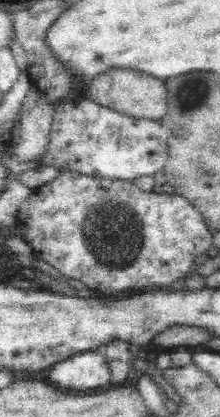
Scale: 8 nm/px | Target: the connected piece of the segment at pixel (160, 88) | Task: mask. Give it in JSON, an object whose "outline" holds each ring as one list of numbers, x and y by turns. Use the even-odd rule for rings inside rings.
{"outline":[[110,70,96,79,92,79,87,86,85,96,120,114,136,117,136,119,146,119,161,122,162,117,167,113,167,89,164,88,165,82,156,78,148,78,142,72,136,70]]}

